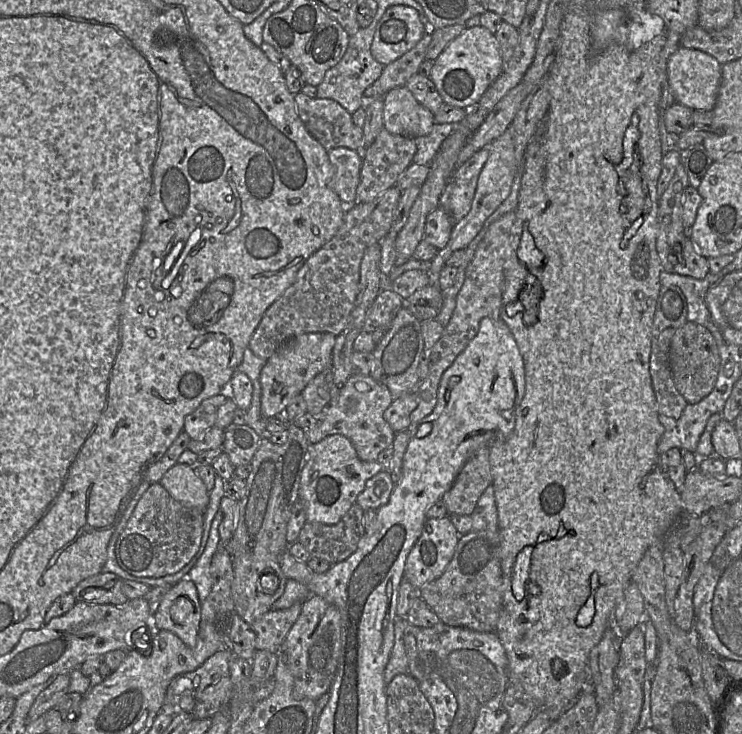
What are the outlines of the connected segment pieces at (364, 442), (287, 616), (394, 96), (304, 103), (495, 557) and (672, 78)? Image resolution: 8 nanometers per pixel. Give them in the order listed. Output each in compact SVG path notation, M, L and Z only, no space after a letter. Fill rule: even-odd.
M352 374L339 390L338 402L328 406L323 416L318 417L318 424L314 429L304 430L310 443L317 443L327 436L340 434L351 441L361 460L377 461L382 450L393 447L396 436L384 418L384 412L393 401L391 392L370 375L360 374Z
M296 602L287 609L270 610L253 625L256 649L279 653L289 631L299 618L303 602Z
M398 87L384 97L383 126L391 134L410 138L428 135L435 124L434 114L421 105L407 87Z
M302 92L294 95L297 113L309 133L327 150L345 147L355 151L365 149L363 128L356 126L352 115L332 99L310 98Z
M472 530L462 535L445 572L420 589L421 597L443 623L478 632L496 633L503 596L500 548L498 531Z
M680 47L668 61L668 83L676 103L695 111L713 111L722 79L722 64L698 49Z

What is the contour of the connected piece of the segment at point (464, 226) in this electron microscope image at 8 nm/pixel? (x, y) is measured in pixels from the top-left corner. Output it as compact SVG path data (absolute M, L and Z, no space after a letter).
M509 126L500 137L489 145L489 158L480 173L471 209L461 221L455 224L448 244L445 248L438 250L437 255L431 261L431 266L428 270L429 285L439 285L440 272L445 266L446 260L454 251L466 249L475 239L486 220L509 196L516 177L520 177L521 182L521 164L515 156L513 134L514 129L512 126Z

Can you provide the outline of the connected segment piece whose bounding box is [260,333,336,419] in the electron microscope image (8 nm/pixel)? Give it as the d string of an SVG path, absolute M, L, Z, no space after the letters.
M304 333L285 341L267 360L260 374L261 413L265 419L283 415L286 407L308 383L326 368L332 368L336 335L332 333Z

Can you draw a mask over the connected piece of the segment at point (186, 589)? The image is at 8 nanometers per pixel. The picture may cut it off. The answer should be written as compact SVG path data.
M183 578L174 584L154 616L158 629L172 632L194 649L201 623L201 602L194 582Z

